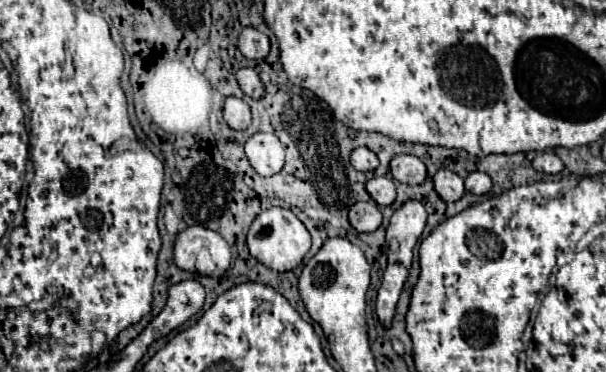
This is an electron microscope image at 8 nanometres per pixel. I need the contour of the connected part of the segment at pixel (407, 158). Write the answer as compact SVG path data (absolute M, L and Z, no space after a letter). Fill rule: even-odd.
M397 155L391 159L391 175L399 183L421 185L427 179L427 167L415 155Z

